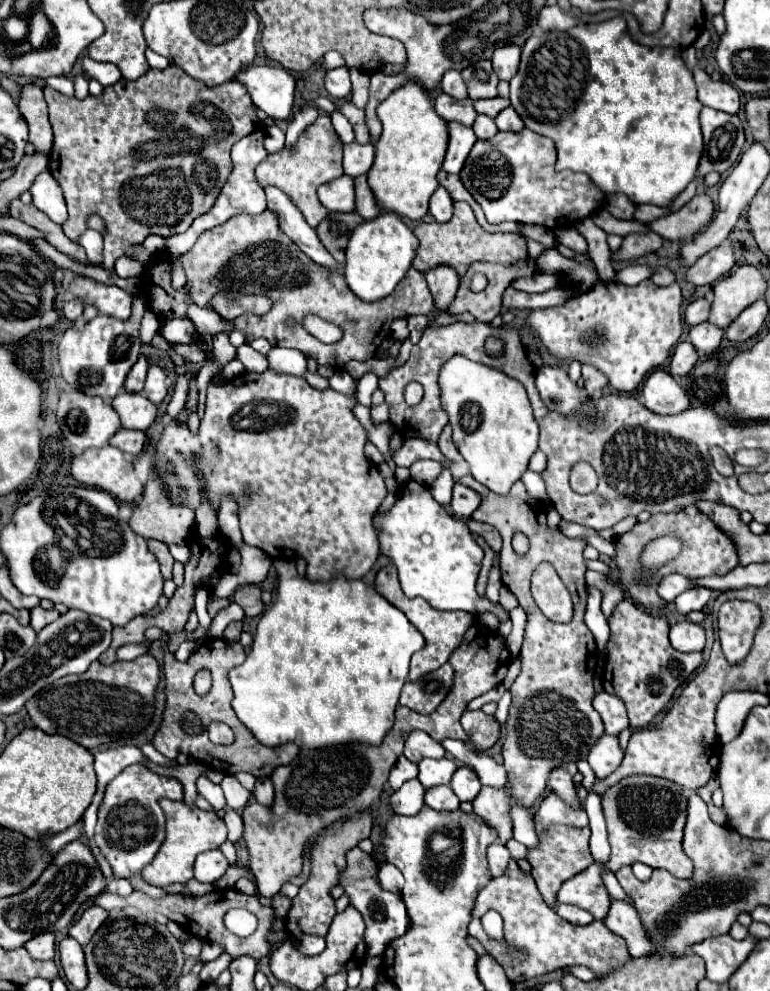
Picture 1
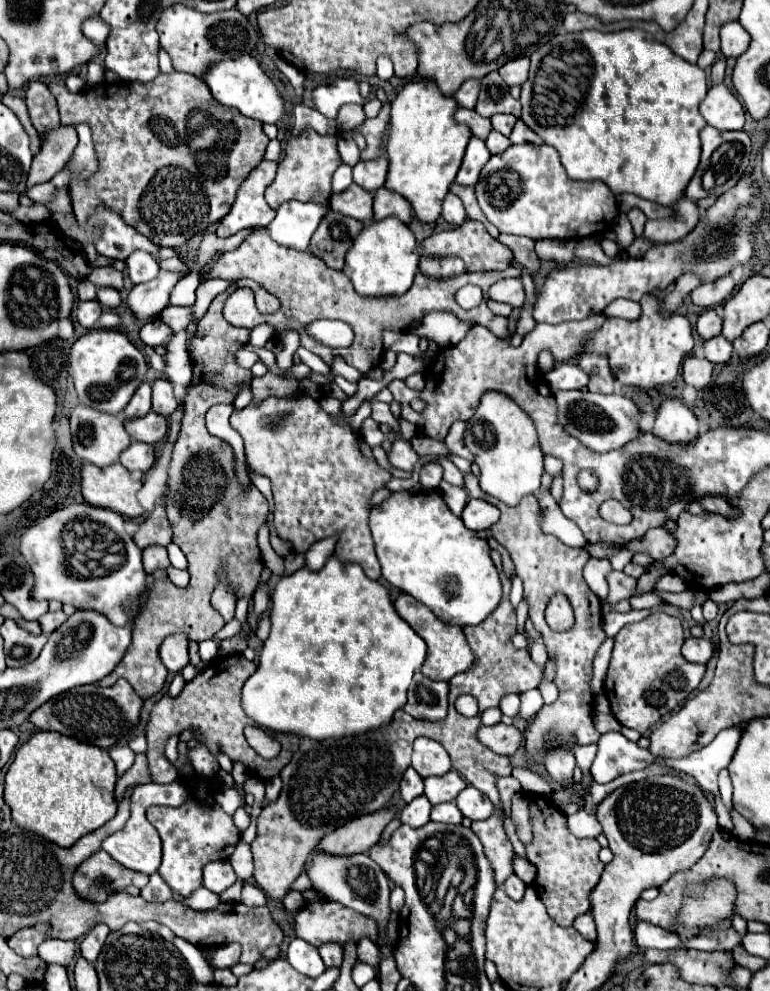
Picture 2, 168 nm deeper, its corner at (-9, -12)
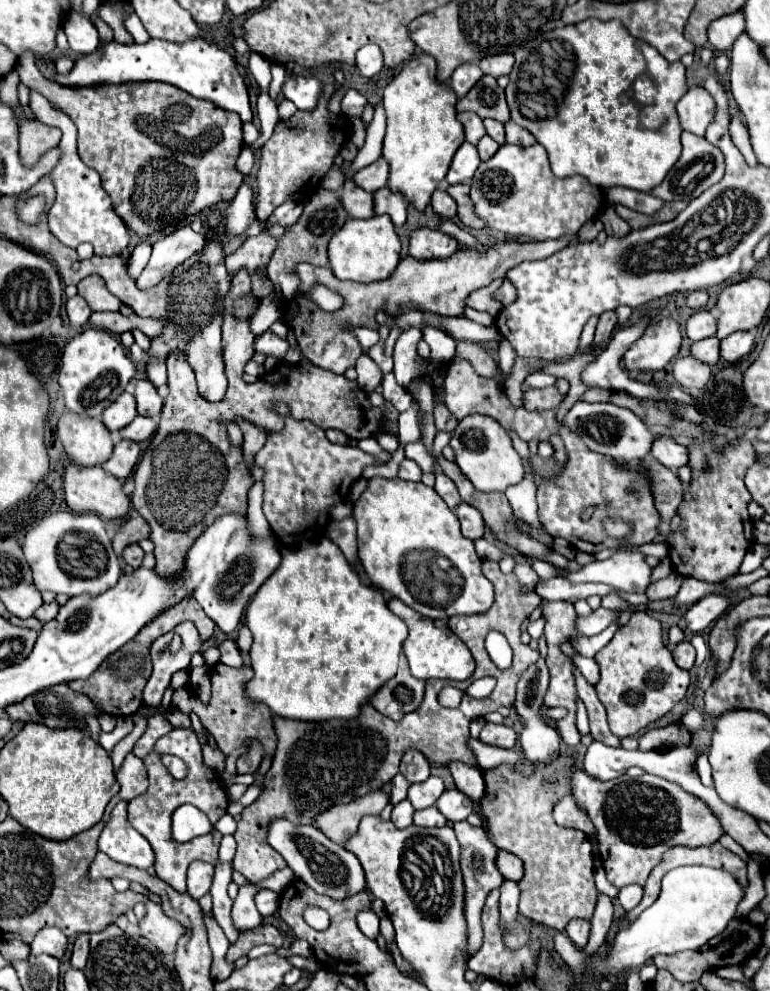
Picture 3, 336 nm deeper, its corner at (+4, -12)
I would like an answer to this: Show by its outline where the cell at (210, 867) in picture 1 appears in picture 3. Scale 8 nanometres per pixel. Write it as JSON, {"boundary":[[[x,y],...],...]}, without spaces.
{"boundary":[[[193,861],[187,871],[187,893],[193,899],[203,897],[213,883],[213,865],[203,861]]]}

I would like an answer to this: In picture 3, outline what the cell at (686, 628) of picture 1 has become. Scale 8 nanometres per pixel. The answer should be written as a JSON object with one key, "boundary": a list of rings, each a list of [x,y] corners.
{"boundary":[[[681,641],[673,649],[673,659],[681,669],[691,669],[695,665],[695,649],[689,641]]]}

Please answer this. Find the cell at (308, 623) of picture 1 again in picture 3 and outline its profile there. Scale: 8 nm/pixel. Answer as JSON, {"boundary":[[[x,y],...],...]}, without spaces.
{"boundary":[[[319,539],[315,543],[307,543],[301,547],[283,547],[281,551],[283,561],[279,565],[279,569],[263,583],[263,587],[259,587],[259,591],[253,595],[249,607],[247,607],[247,627],[253,633],[253,645],[249,651],[251,657],[251,667],[255,671],[253,679],[245,683],[245,697],[249,703],[257,705],[257,703],[265,703],[273,715],[277,717],[285,717],[285,719],[295,719],[295,721],[327,721],[327,719],[355,719],[361,711],[361,707],[391,679],[395,677],[397,671],[397,661],[399,655],[403,651],[403,643],[407,639],[407,625],[393,615],[387,609],[385,597],[381,595],[381,591],[377,591],[375,587],[363,585],[357,577],[357,573],[351,569],[349,561],[345,559],[345,555],[341,553],[341,549],[329,541],[329,539]]]}

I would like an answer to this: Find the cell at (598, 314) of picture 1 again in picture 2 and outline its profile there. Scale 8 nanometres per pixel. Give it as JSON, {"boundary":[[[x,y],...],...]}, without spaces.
{"boundary":[[[646,295],[640,301],[640,305],[642,305],[642,317],[636,321],[626,321],[616,317],[606,319],[602,329],[590,337],[586,351],[608,355],[610,365],[618,371],[620,383],[640,389],[652,389],[664,383],[672,383],[676,379],[684,357],[694,347],[694,337],[690,321],[680,313],[662,315],[660,299],[656,299],[654,295],[650,297]]]}

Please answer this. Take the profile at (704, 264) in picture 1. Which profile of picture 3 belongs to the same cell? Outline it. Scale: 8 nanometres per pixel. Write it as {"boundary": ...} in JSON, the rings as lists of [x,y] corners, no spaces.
{"boundary":[[[693,291],[693,293],[687,295],[687,307],[691,307],[691,309],[701,309],[701,307],[705,307],[707,299],[709,299],[707,291]]]}

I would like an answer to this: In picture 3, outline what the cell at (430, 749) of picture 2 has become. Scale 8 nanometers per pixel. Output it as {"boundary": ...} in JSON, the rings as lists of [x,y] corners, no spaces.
{"boundary":[[[407,749],[403,753],[403,759],[401,759],[401,767],[399,767],[401,775],[409,781],[409,783],[421,783],[425,781],[431,773],[431,765],[427,761],[427,757],[417,751],[417,749]]]}

